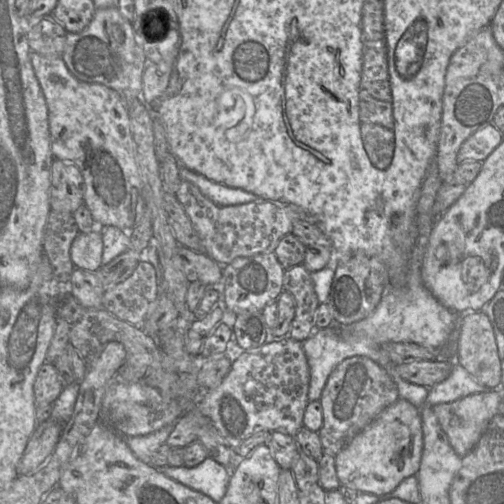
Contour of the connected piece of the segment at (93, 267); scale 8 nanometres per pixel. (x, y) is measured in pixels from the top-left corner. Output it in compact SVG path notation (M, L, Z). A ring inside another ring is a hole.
M96 227L90 232L79 232L71 244L70 258L75 268L96 272L101 266L103 253L103 242L99 228Z

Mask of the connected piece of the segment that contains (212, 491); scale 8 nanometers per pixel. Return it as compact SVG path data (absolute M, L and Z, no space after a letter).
M207 457L199 465L188 468L181 467L155 467L169 478L209 496L219 503L226 494L231 477L230 469Z

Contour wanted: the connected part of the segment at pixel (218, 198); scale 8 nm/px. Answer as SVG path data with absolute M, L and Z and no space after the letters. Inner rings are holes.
M179 165L179 177L196 185L201 193L209 200L220 206L231 206L249 202L274 202L242 189L231 188L226 185L209 180L205 176L194 172L184 165Z

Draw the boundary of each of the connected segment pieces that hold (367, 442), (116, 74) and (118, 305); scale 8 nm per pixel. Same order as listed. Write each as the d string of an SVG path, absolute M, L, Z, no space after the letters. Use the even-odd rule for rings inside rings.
M398 398L336 454L336 474L341 486L352 487L359 493L384 496L391 493L404 479L416 476L422 450L420 409L407 400Z
M117 7L97 9L91 22L81 32L66 35L62 59L75 78L88 83L99 83L115 90L124 104L142 98L142 75L147 64L146 56L134 37L132 23L124 18ZM107 24L117 24L124 32L122 43L109 38Z
M140 261L128 278L105 289L102 306L116 318L140 326L158 296L159 285L153 265Z

